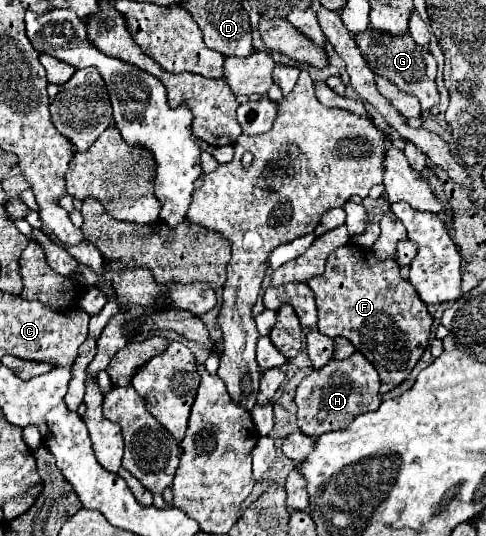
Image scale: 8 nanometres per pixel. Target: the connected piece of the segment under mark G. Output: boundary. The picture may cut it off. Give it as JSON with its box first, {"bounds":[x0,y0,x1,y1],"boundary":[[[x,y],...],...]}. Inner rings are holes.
{"bounds":[355,28,439,114],"boundary":[[[369,28],[363,34],[357,34],[355,40],[357,40],[357,46],[359,46],[363,58],[367,58],[367,64],[371,66],[371,70],[377,76],[391,80],[401,92],[415,96],[421,102],[423,114],[427,114],[433,106],[439,104],[439,94],[435,88],[437,62],[435,62],[433,54],[429,50],[417,46],[409,34],[405,34],[403,38],[391,38],[387,34],[375,34],[375,30]]]}

